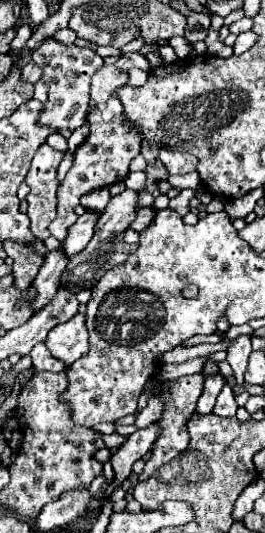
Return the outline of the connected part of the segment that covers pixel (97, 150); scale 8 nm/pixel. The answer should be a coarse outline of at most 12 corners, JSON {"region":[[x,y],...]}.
{"region":[[129,71],[91,79],[89,137],[57,191],[49,225],[63,241],[79,199],[123,181],[141,151],[115,91]]}

